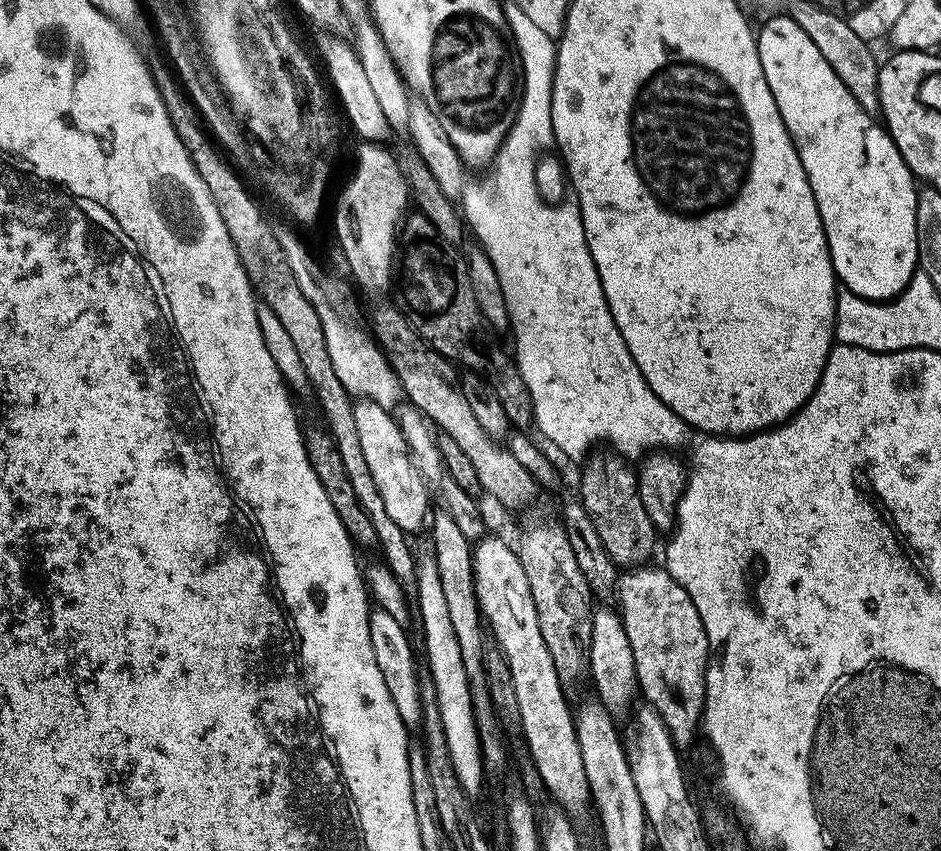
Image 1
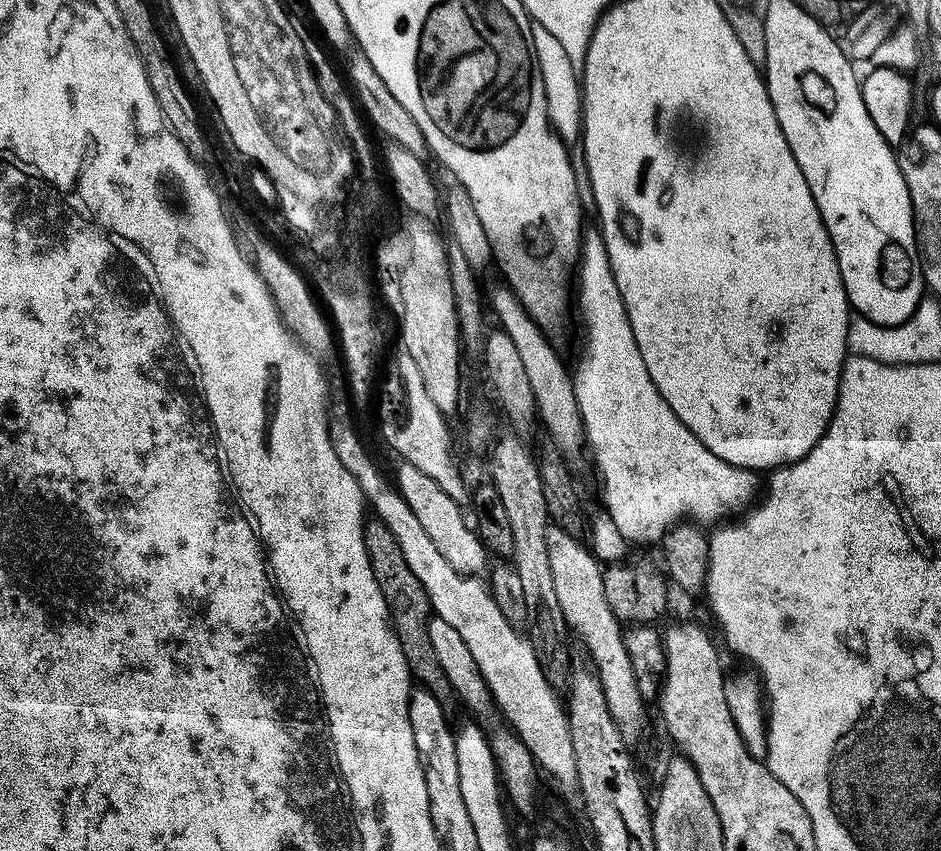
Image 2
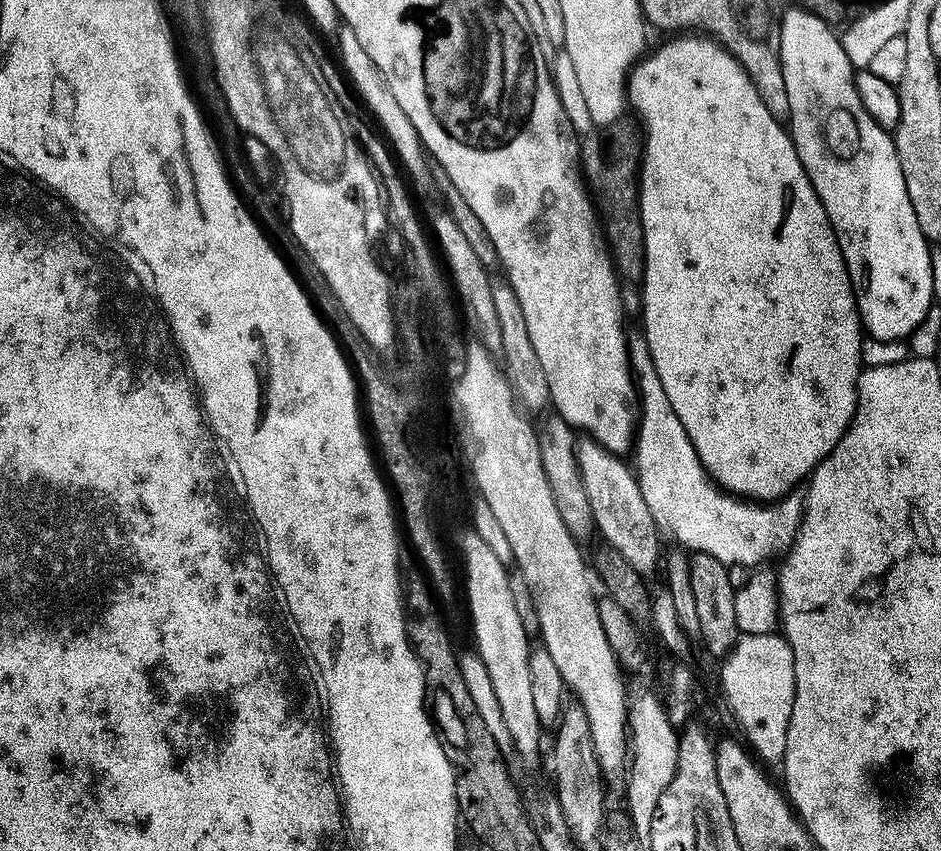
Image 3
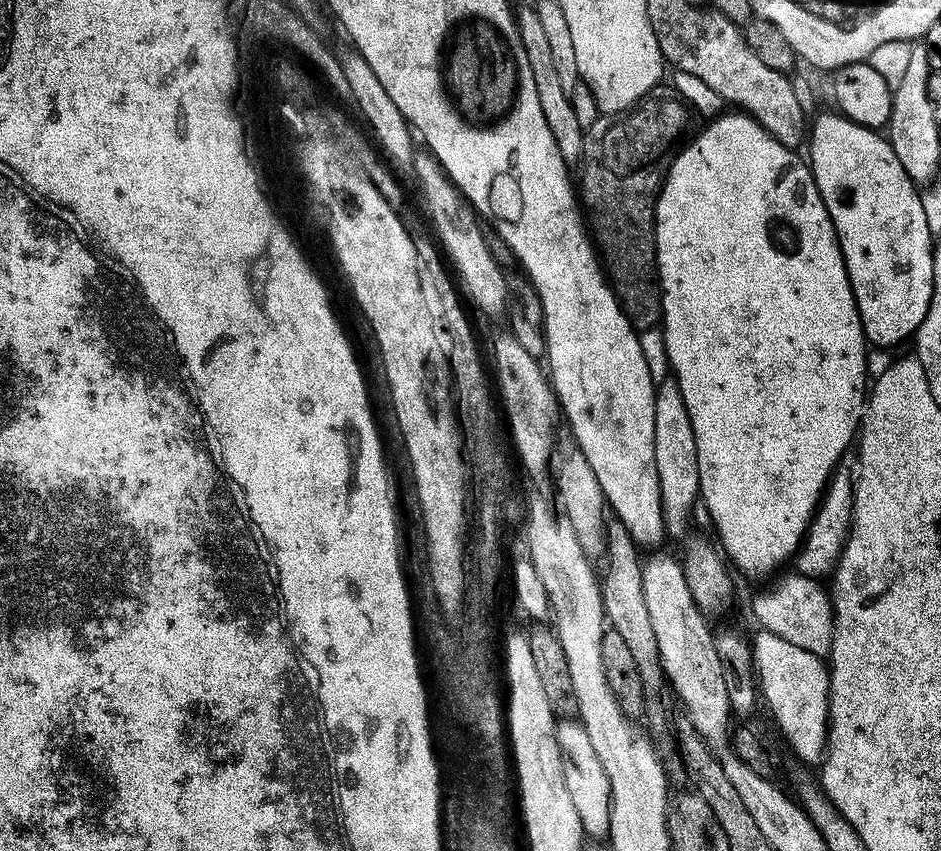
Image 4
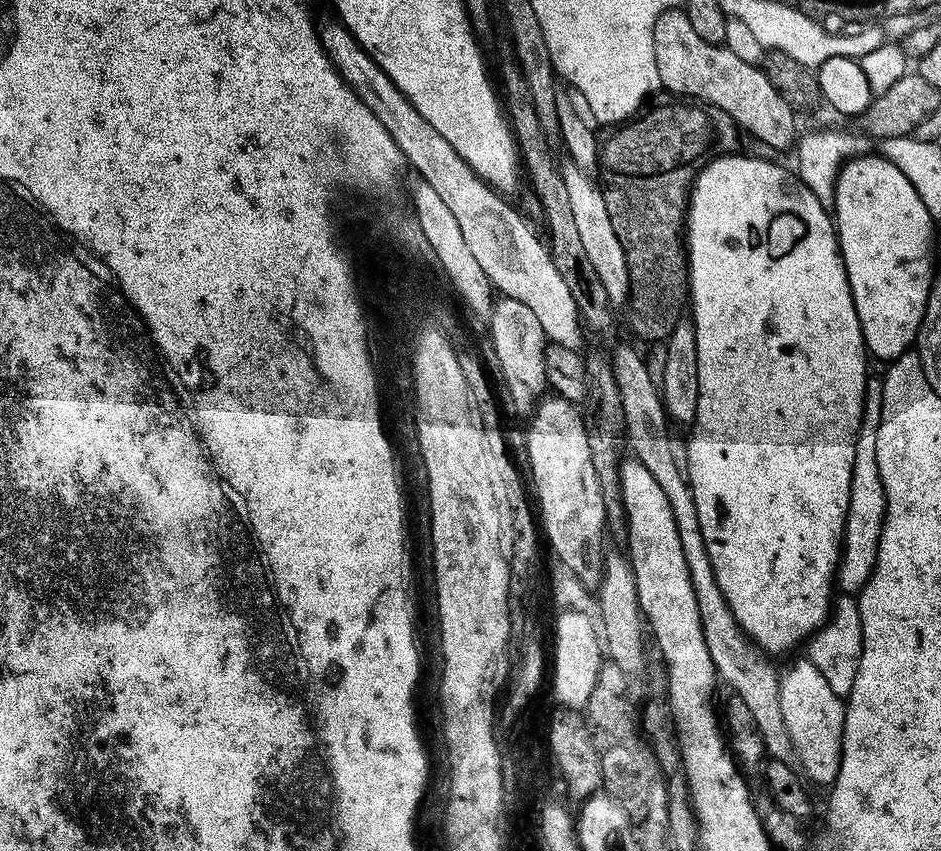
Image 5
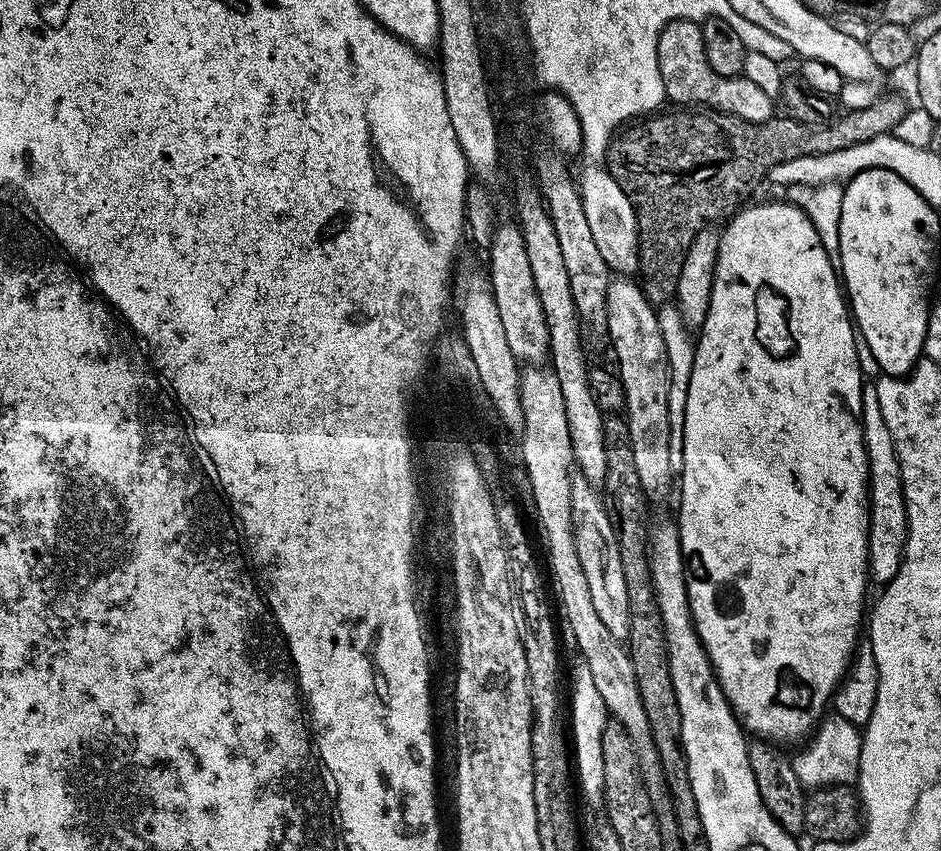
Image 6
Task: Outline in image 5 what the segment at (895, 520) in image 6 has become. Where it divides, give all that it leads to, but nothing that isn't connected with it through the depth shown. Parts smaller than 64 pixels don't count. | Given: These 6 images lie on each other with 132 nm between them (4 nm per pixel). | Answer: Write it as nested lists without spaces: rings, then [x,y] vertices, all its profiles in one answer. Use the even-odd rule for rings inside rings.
[[[869,379],[864,391],[864,417],[858,430],[854,450],[854,474],[850,482],[850,506],[844,519],[844,538],[840,549],[840,567],[836,570],[835,583],[839,591],[856,596],[864,588],[864,583],[876,565],[876,555],[880,545],[880,535],[886,514],[886,490],[882,486],[882,474],[878,470],[878,442],[876,432],[880,428],[882,414],[883,379]]]

